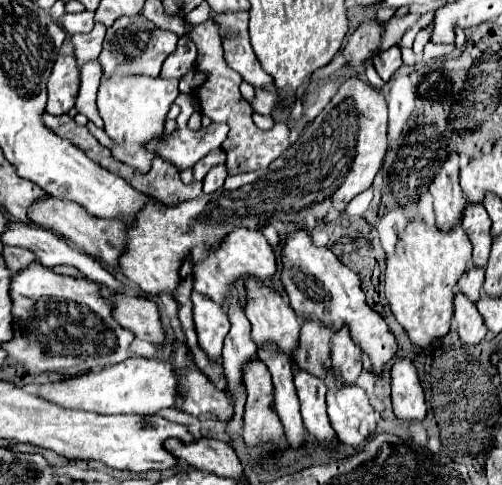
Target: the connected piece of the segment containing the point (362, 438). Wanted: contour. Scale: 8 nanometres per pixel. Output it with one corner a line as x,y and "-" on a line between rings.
329,367
329,375
327,375
327,413
331,419
331,427
335,429
339,441
347,447
361,447
365,445
365,441
375,433
377,421
375,421
375,411
369,403
369,397
365,393
365,389
357,387
357,385
345,385
345,387
337,387
335,379
333,379
333,371

